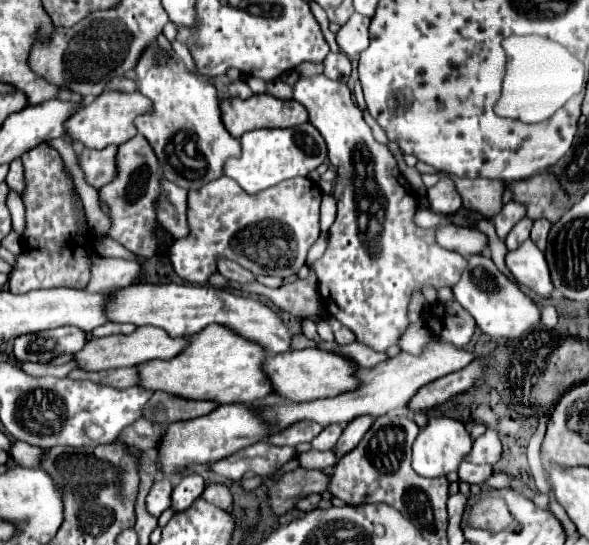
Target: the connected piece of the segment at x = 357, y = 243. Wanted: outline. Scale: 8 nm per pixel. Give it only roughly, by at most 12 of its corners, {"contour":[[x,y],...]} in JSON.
{"contour":[[300,76],[338,214],[322,306],[376,352],[422,284],[466,258],[416,228],[418,195],[344,82]]}

